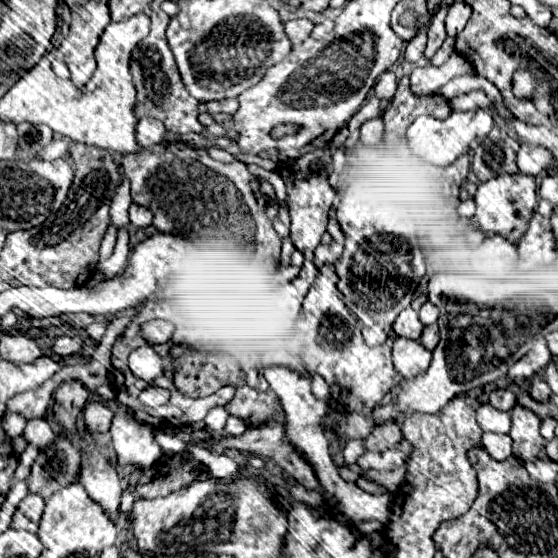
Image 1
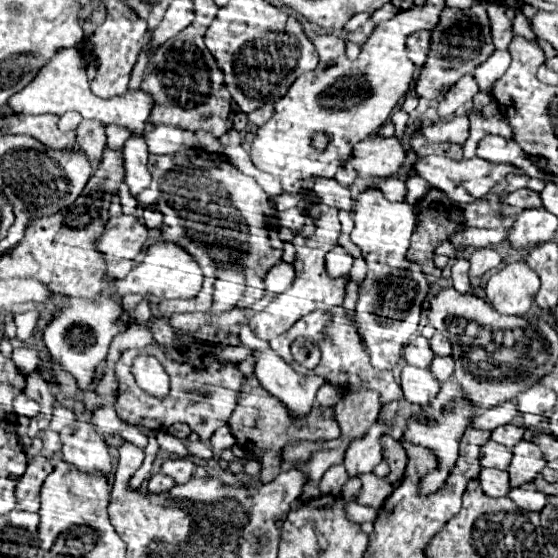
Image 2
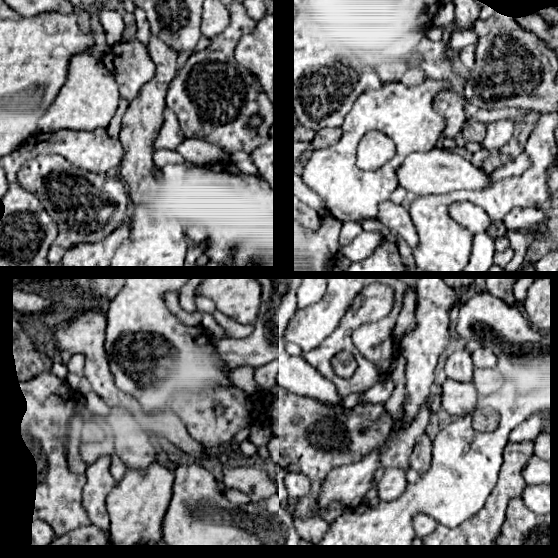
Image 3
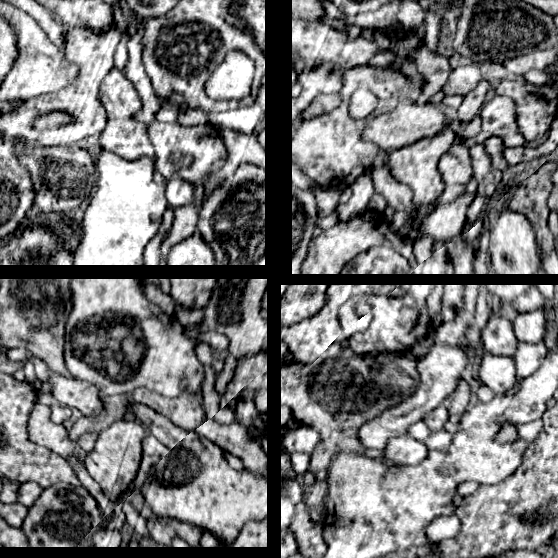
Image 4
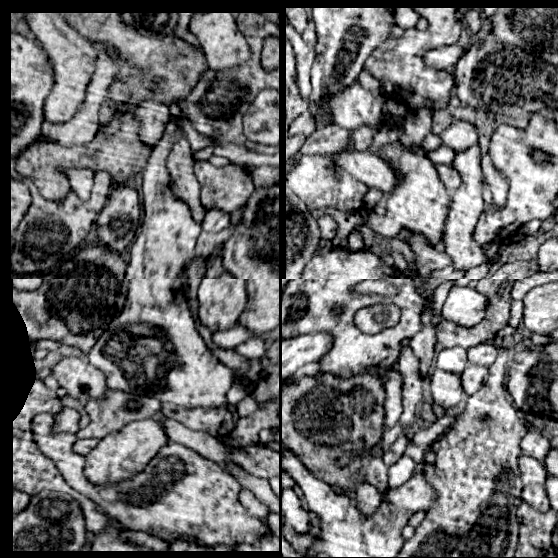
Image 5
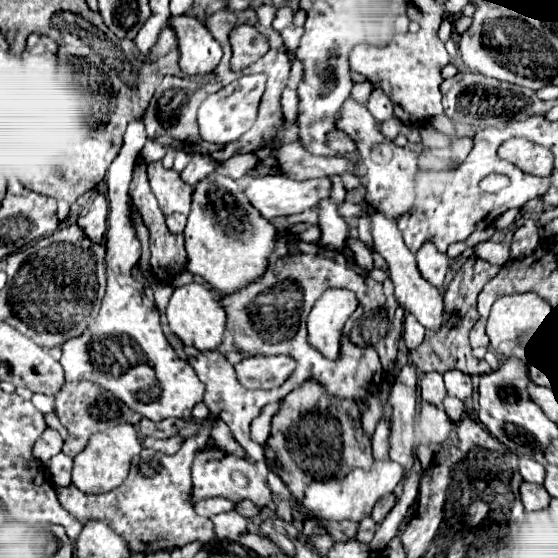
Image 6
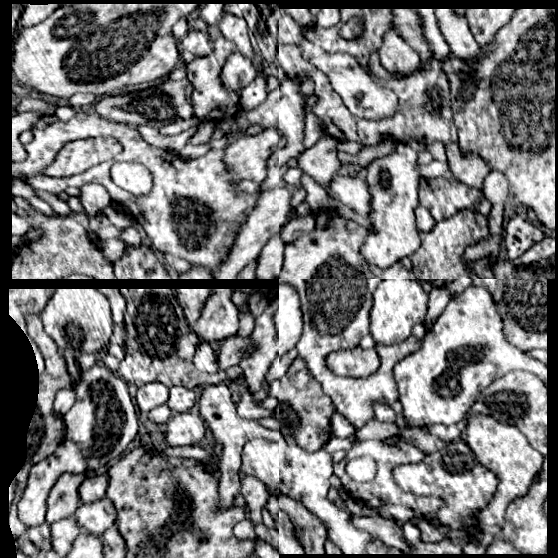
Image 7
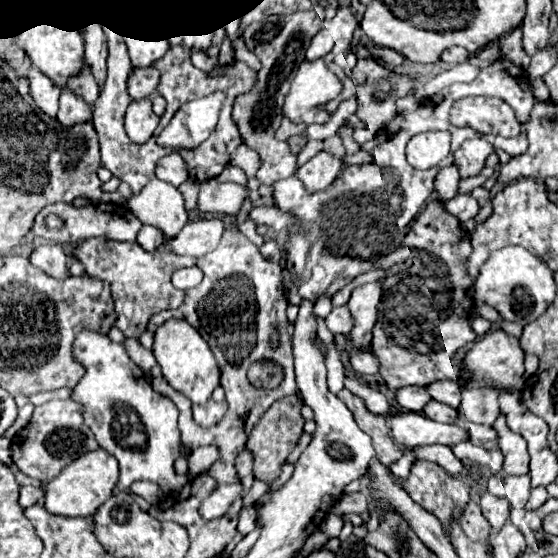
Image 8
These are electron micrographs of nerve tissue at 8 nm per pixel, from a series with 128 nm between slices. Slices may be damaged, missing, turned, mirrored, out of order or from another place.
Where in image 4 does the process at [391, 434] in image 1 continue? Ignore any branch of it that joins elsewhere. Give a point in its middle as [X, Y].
[457, 405]

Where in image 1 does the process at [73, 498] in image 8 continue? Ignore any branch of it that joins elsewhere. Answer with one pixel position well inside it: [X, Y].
[75, 536]

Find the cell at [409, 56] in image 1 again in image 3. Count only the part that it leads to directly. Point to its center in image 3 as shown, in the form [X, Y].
[515, 69]

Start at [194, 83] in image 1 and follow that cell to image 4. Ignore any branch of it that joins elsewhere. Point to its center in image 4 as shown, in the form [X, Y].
[320, 54]

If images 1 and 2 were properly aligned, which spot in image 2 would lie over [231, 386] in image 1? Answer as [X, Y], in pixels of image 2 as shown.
[226, 392]

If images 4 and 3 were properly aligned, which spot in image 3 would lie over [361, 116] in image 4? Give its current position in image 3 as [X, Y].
[373, 153]

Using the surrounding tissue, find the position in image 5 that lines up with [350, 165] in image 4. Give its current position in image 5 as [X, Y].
[355, 200]

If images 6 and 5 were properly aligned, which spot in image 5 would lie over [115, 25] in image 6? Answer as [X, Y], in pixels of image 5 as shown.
[145, 33]

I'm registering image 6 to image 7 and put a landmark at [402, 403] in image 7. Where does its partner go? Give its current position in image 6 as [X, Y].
[200, 411]

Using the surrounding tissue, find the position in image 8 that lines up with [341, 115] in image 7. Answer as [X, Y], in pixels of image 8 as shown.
[206, 156]

